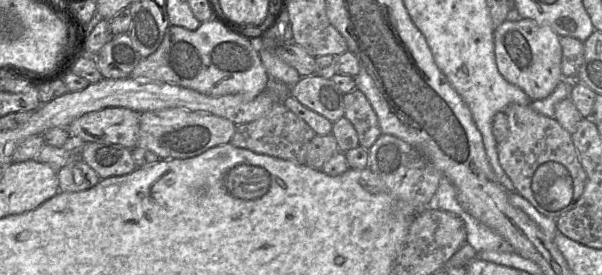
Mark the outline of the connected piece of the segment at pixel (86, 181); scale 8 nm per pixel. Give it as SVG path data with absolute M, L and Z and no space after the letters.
M81 158L57 171L59 192L79 192L94 187L101 179Z

